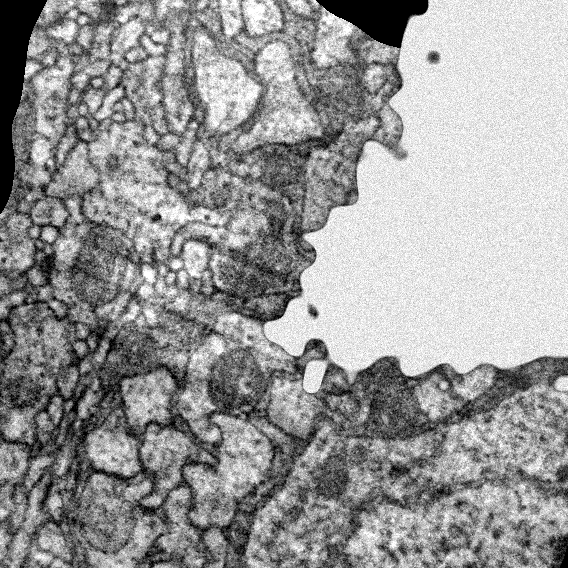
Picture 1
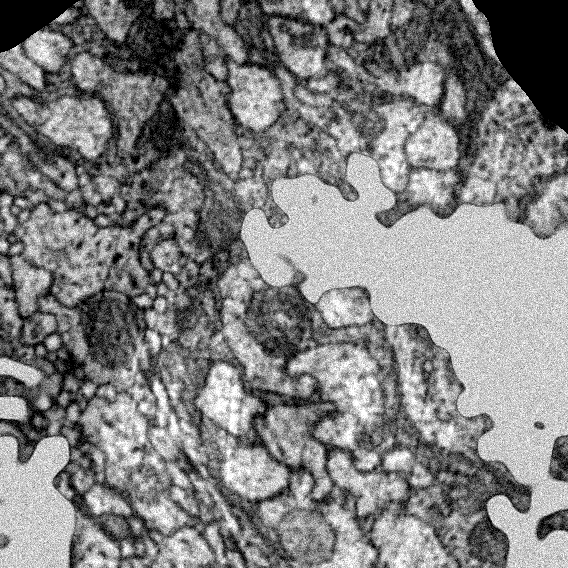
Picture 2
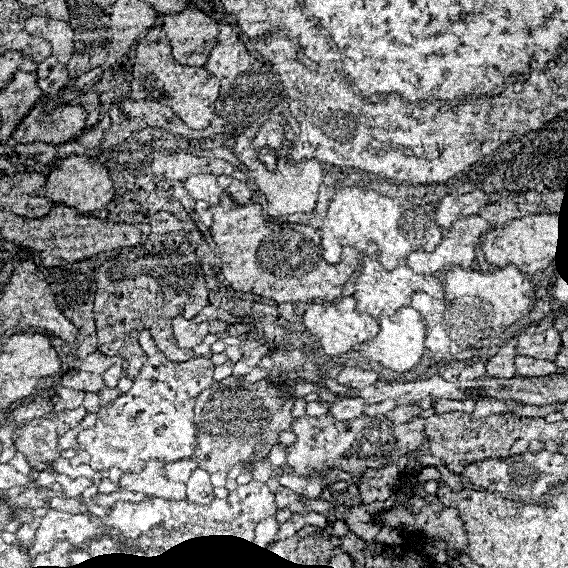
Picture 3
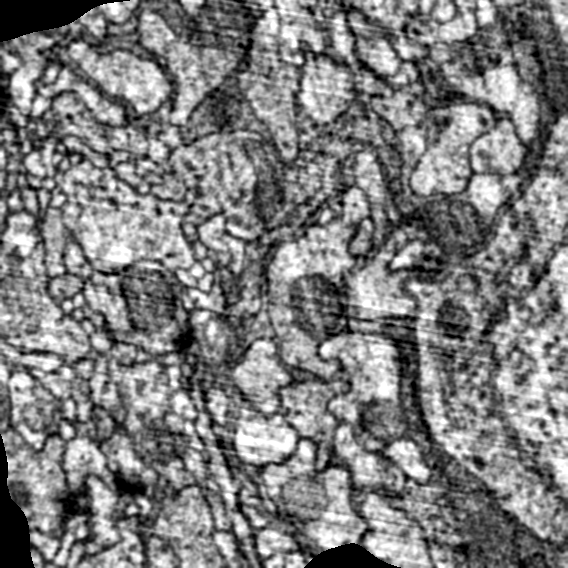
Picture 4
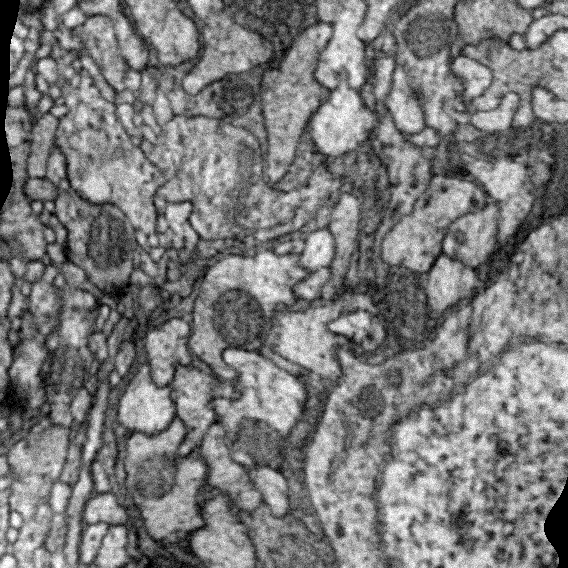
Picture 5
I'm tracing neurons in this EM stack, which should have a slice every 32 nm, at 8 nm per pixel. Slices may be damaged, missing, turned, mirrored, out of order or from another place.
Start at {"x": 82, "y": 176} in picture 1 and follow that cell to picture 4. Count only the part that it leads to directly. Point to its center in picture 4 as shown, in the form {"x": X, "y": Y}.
{"x": 54, "y": 234}

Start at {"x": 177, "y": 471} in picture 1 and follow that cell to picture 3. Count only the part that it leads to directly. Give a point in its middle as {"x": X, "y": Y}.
{"x": 379, "y": 293}

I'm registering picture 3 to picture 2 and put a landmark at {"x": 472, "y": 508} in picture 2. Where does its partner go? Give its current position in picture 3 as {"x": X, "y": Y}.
{"x": 537, "y": 173}

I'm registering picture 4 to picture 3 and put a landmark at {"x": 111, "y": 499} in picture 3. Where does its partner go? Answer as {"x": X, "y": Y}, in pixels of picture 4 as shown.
{"x": 31, "y": 204}

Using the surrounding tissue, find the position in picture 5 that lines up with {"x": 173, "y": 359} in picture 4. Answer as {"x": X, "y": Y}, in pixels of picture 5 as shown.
{"x": 108, "y": 301}

